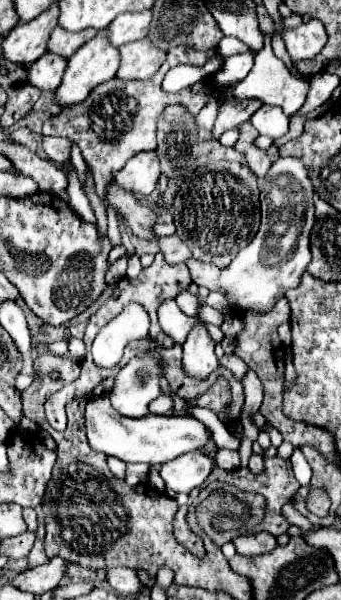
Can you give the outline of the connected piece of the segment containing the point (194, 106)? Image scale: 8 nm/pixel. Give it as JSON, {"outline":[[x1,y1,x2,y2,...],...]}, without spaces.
{"outline":[[185,47,171,49,167,53,165,63,159,67,159,71,153,77,149,77,145,81,129,81,127,85,117,79,111,79,105,85,99,85,97,89,93,89,93,93,87,97,85,103,73,105,73,109,63,109,57,117,51,117,49,121,45,121,43,135,67,137,75,145,79,145,81,155,93,175,95,193,99,199,105,199,107,183,125,167,125,163,139,151,143,151,143,149,149,151,149,149,157,147,157,141,155,141,157,117,167,107,167,101,181,101,181,103,185,103,187,109,191,109,193,115,197,115,209,97,225,99,225,91,207,95,205,93,207,87,199,89,203,93,191,93,191,89,179,91,179,93,165,93,161,89,161,81,171,67,175,67,179,63,203,65,215,53,217,53,217,49,211,49,209,53,195,53,193,49,185,49]]}

